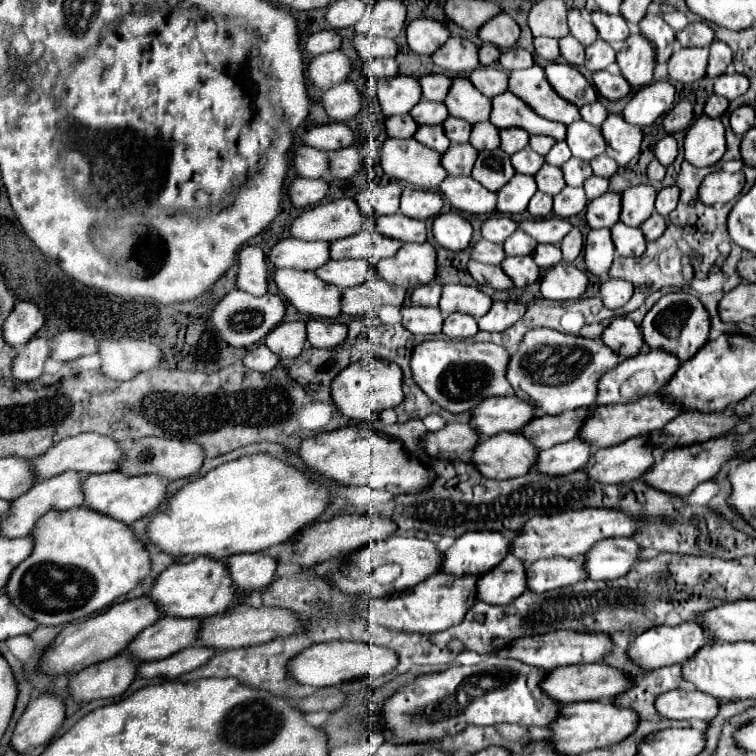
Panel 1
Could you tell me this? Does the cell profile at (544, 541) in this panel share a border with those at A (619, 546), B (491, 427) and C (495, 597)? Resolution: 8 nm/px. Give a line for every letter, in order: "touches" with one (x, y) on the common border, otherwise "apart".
A: touches (604, 539)
B: apart
C: touches (517, 558)

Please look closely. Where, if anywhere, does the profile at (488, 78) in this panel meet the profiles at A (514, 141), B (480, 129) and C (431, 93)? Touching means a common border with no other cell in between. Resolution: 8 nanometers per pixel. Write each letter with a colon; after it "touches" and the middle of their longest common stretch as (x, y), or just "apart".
A: apart
B: apart
C: apart

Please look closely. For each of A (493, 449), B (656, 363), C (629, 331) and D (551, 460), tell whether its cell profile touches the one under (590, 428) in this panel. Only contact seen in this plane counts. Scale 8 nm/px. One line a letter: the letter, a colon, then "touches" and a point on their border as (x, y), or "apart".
A: apart
B: touches (628, 401)
C: apart
D: touches (585, 443)

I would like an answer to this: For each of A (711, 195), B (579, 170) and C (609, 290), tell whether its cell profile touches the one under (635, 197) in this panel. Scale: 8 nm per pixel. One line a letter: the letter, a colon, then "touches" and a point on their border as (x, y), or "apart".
A: apart
B: apart
C: apart

